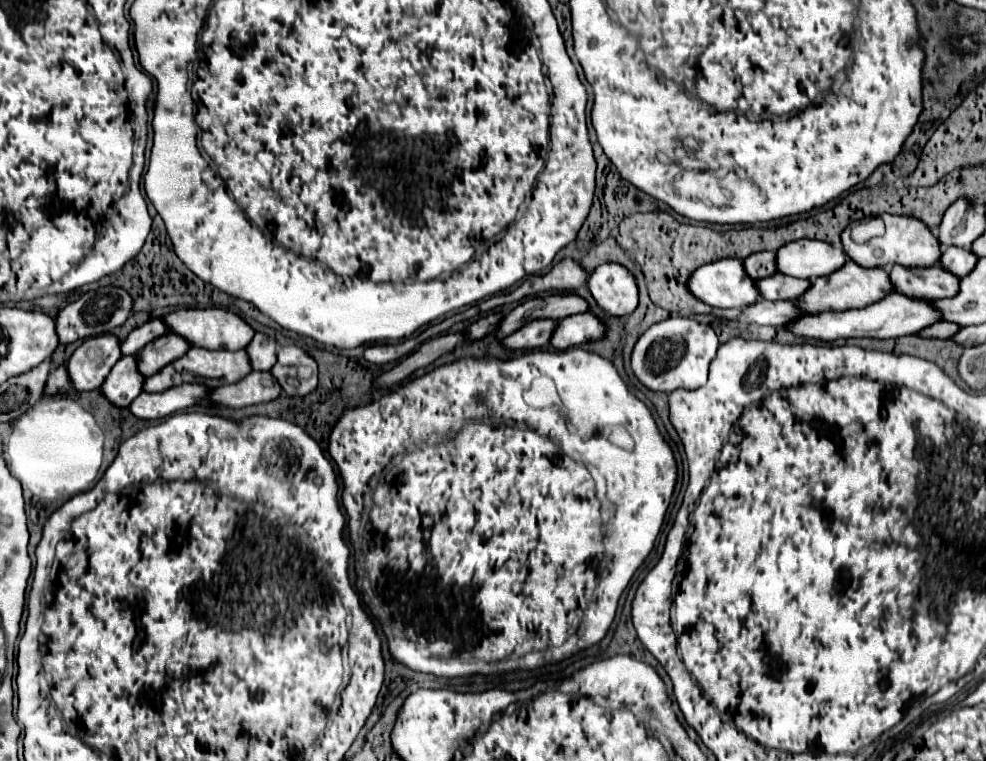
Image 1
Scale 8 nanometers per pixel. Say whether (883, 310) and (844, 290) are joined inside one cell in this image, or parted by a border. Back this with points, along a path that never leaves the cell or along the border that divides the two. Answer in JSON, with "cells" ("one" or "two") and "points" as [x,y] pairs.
{"cells":"two","points":[[802,315],[826,311],[835,313],[866,308],[871,304],[875,304],[875,302],[879,302],[887,294],[892,293]]}

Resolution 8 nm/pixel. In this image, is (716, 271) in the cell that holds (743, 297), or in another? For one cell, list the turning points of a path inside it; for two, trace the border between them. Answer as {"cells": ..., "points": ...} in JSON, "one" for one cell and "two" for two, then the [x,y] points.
{"cells":"one","points":[[723,282]]}

